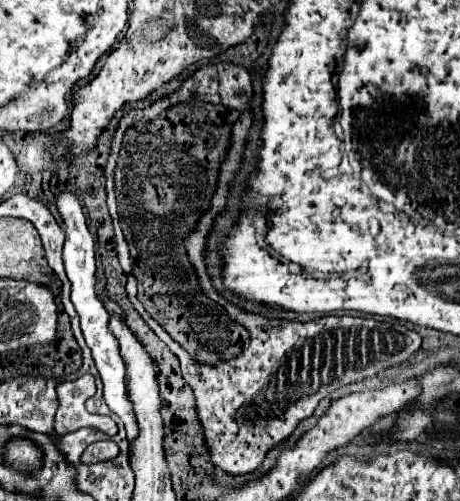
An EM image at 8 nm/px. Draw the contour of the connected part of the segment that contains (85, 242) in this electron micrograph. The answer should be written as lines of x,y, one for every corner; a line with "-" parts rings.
63,191
61,197
57,199
57,209
63,217
63,229
65,229
65,247
63,247
63,261
65,261
65,271
67,277
73,285
71,291
71,301
81,317
81,331
83,337
93,353
95,365
99,369
101,381
105,385
105,403
111,407
113,413
117,413
125,425
125,433
127,433
127,441
133,443
133,439
137,437
137,419
133,419
133,407
129,407
129,397
125,395
125,359
121,359
121,349
117,347
117,337
109,331
109,313
105,311
103,303
99,301
97,293
95,293
95,239
87,229
85,223
85,215
81,209
81,203
77,199
77,195

